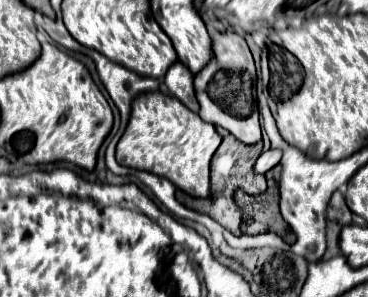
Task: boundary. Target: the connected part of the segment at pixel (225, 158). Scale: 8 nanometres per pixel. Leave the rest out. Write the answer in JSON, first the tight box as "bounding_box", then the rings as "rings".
{"bounding_box":[177,128,267,234],"rings":[[[219,128],[219,134],[223,136],[221,146],[217,148],[213,160],[211,160],[211,196],[207,198],[193,198],[189,194],[181,194],[181,190],[177,190],[177,200],[187,206],[193,208],[201,214],[211,216],[213,220],[217,220],[223,228],[227,228],[233,234],[241,234],[239,224],[241,224],[241,212],[237,208],[237,204],[233,202],[233,194],[237,188],[243,188],[247,192],[265,192],[267,190],[267,182],[265,176],[255,174],[253,172],[253,164],[259,158],[259,154],[263,152],[263,142],[257,144],[241,144],[231,132]]]}

